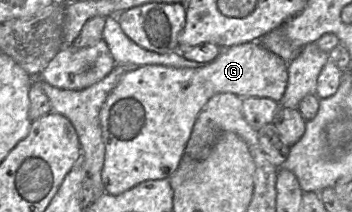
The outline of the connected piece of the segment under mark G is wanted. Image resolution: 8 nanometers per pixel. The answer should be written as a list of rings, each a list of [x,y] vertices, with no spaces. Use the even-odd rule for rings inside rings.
[[[259,42],[222,48],[212,62],[197,68],[144,65],[129,69],[108,95],[99,114],[105,146],[101,174],[105,193],[119,195],[144,181],[169,179],[183,158],[198,114],[215,94],[232,93],[241,98],[265,97],[279,103],[285,93],[287,81],[288,63]]]

